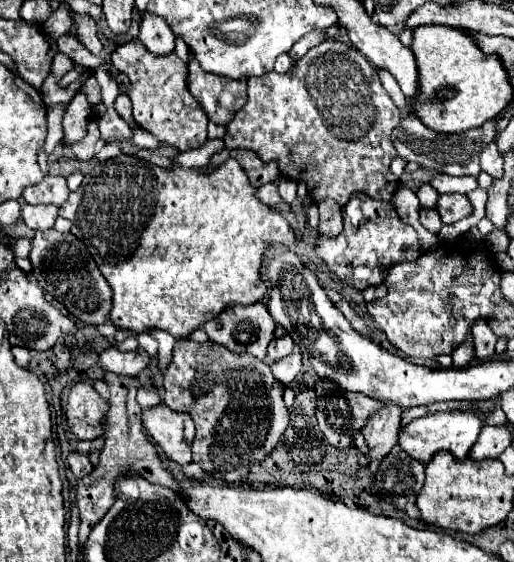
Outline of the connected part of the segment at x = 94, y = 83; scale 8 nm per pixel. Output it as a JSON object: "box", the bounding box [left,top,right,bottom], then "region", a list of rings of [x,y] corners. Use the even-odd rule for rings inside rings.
{"box":[80,74,100,104],"region":[[[94,74],[88,76],[88,78],[82,82],[80,92],[88,98],[90,104],[98,104],[98,102],[100,102],[100,84],[98,84],[98,80],[96,80]]]}

